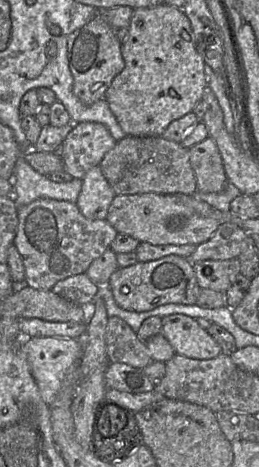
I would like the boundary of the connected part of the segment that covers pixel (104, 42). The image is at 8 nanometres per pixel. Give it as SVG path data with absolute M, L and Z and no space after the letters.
M97 16L69 36L67 55L73 76L73 92L83 104L91 105L104 99L115 76L123 71L125 62L121 46L109 25Z

